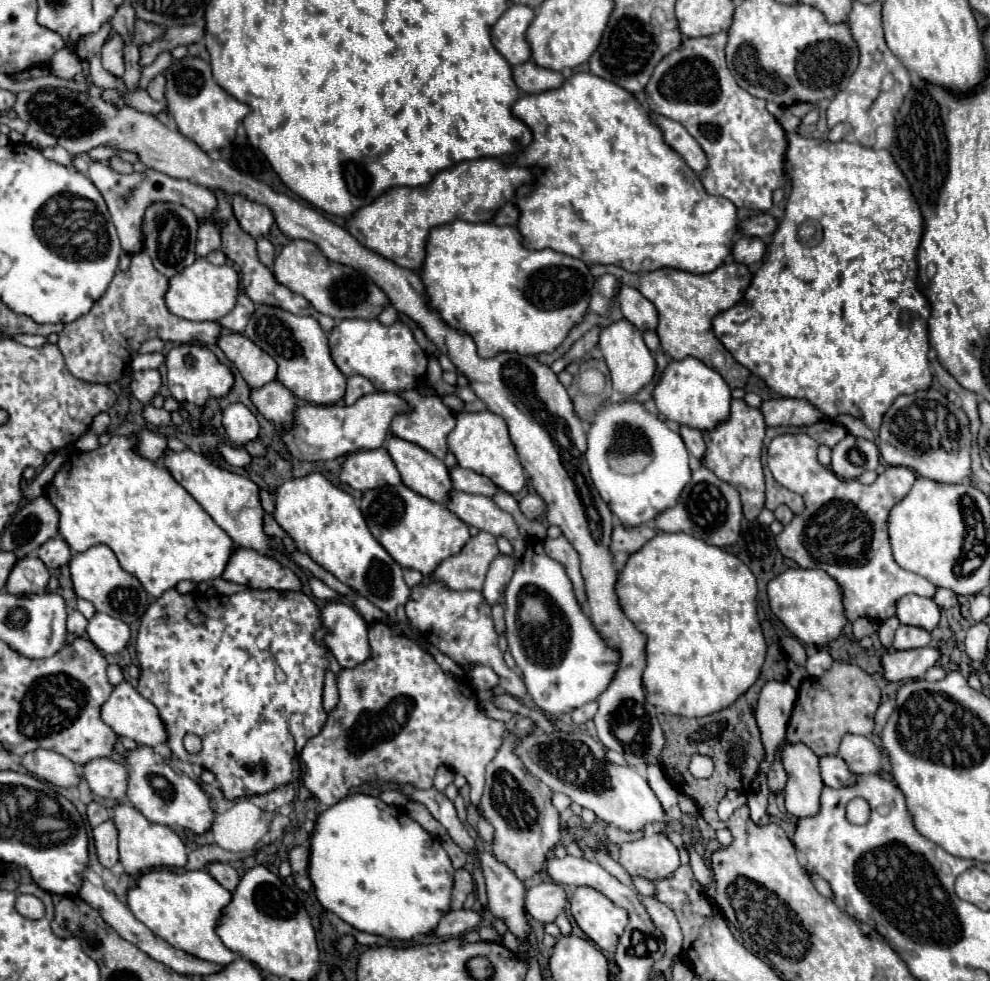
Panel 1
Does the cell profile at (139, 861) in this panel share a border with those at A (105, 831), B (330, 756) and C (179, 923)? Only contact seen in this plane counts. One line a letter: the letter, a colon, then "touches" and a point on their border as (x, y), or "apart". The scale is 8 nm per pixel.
A: touches (117, 838)
B: apart
C: touches (159, 867)

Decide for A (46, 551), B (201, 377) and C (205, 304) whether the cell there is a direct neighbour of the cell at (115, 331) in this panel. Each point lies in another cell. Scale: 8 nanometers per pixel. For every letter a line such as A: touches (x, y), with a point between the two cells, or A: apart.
A: apart
B: touches (191, 343)
C: touches (180, 316)

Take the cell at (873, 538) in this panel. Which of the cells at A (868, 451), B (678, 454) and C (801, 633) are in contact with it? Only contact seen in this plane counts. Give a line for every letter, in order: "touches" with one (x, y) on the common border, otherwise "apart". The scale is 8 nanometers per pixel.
A: touches (839, 476)
B: apart
C: touches (836, 582)

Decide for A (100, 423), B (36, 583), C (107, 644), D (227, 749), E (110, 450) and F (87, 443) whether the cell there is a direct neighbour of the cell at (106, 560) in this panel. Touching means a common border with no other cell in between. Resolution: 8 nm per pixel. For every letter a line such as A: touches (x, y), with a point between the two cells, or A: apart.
A: apart
B: apart
C: touches (113, 616)
D: touches (145, 610)
E: touches (119, 563)
F: apart

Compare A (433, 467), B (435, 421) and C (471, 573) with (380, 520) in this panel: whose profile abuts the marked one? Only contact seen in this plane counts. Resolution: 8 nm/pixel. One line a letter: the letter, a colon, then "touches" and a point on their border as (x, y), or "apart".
A: touches (422, 494)
B: apart
C: touches (448, 557)

